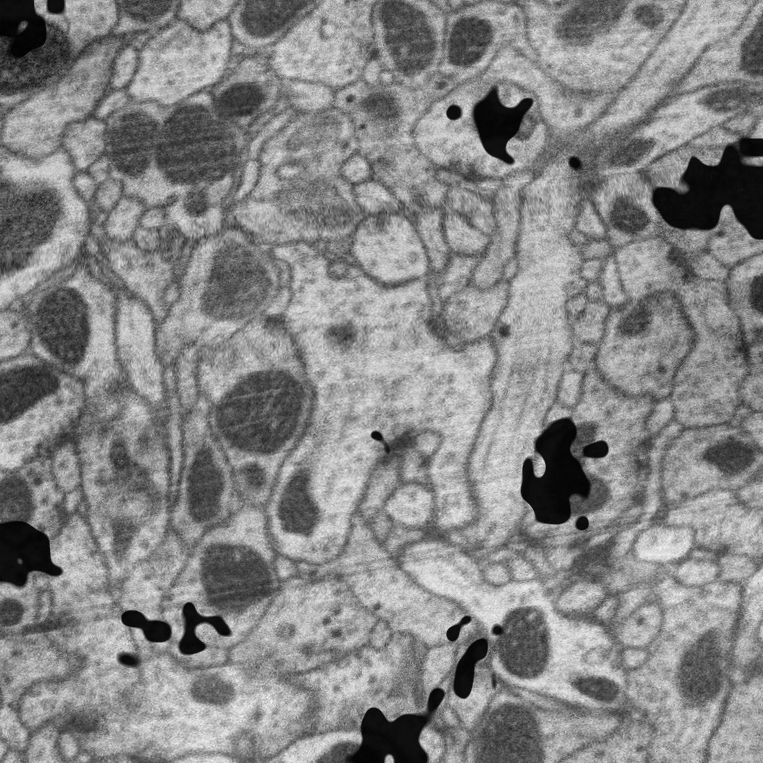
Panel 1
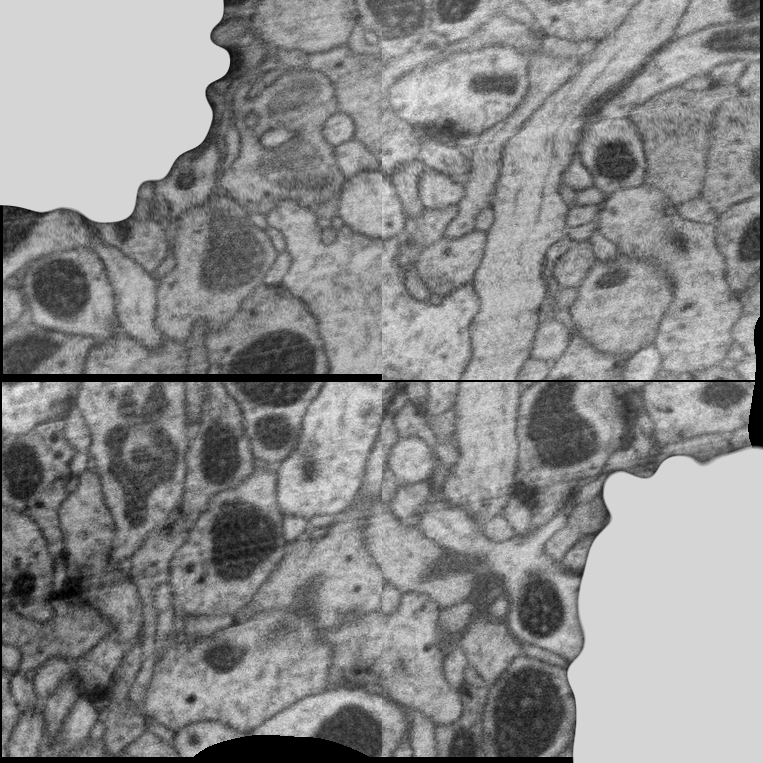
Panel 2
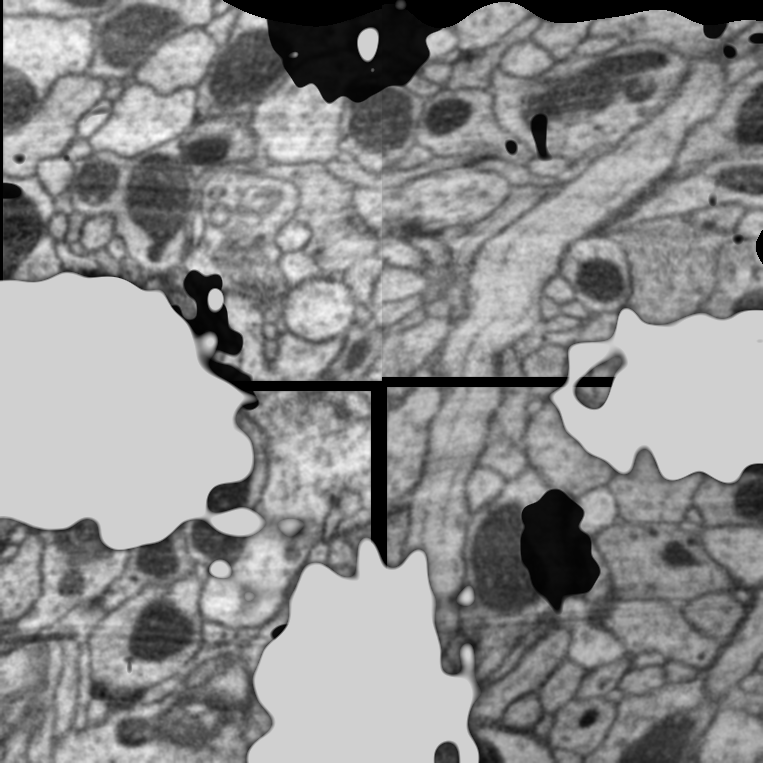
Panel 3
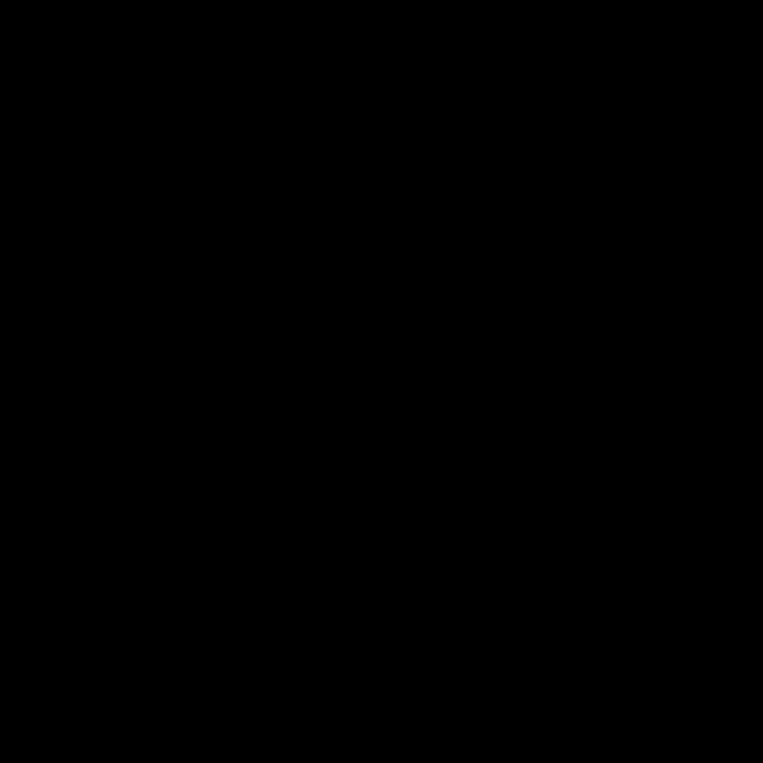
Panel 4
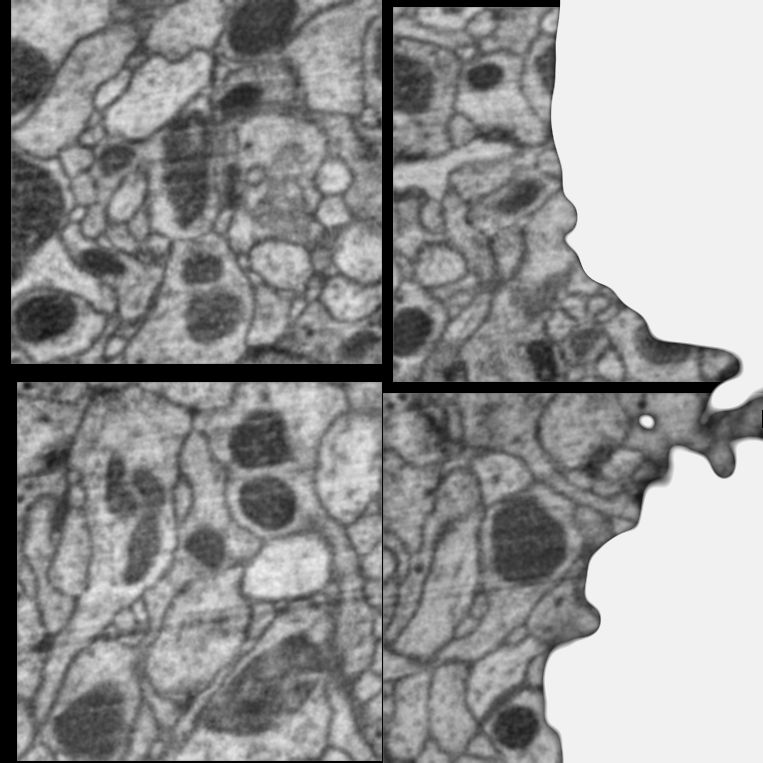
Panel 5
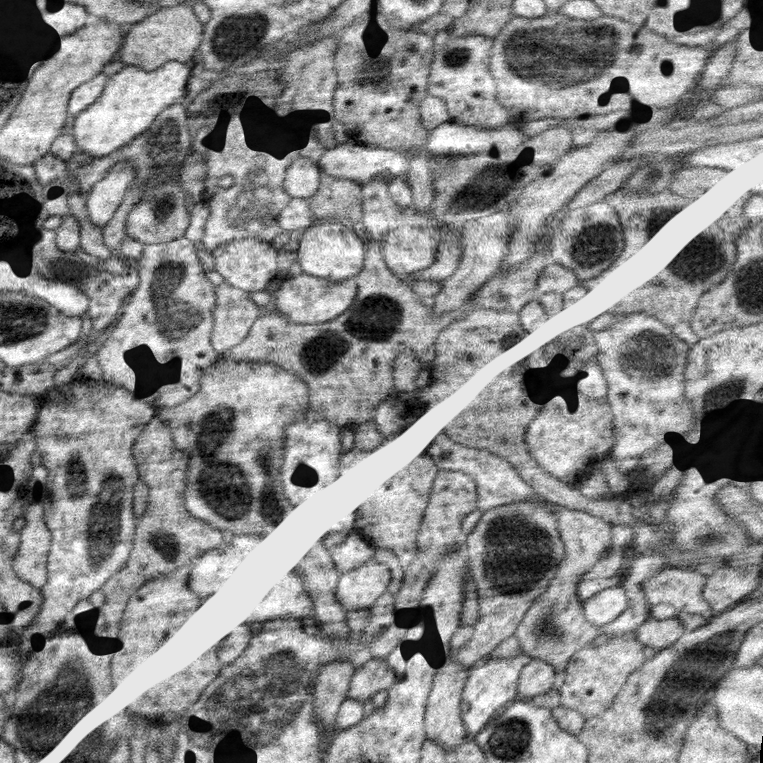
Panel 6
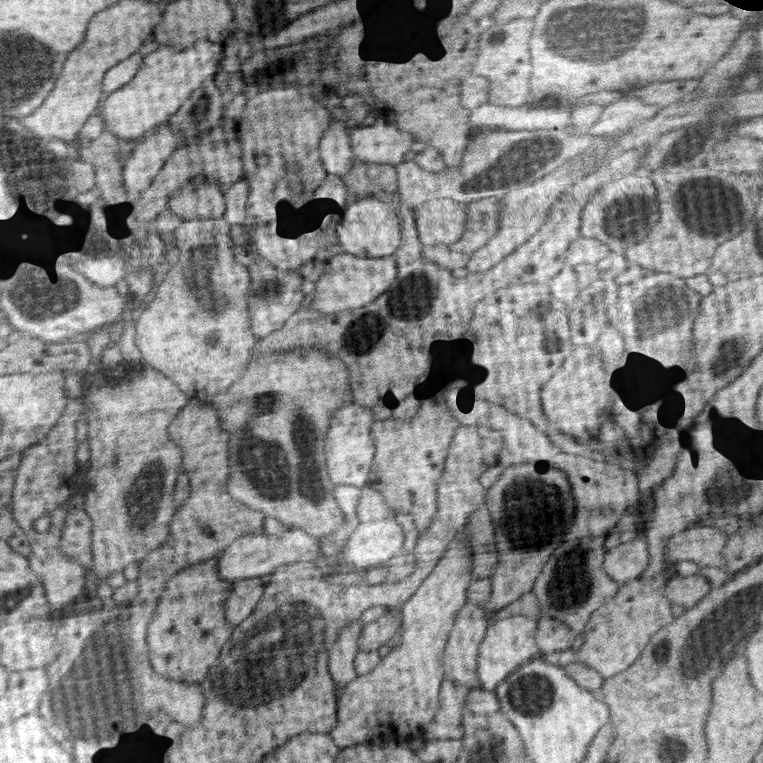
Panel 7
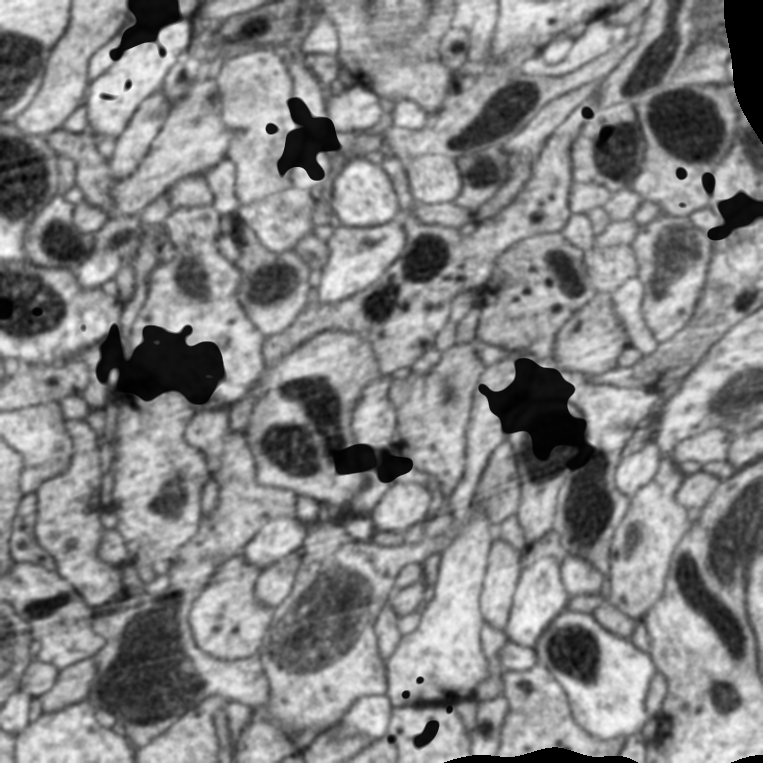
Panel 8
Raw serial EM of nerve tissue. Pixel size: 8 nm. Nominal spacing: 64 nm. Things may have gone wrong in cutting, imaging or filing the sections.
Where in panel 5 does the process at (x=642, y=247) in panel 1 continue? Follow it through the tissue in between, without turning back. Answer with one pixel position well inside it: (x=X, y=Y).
(x=661, y=350)

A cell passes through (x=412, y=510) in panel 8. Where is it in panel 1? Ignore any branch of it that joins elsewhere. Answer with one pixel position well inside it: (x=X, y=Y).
(x=409, y=507)

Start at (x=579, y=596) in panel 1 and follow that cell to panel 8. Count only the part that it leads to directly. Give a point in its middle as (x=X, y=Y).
(x=576, y=576)

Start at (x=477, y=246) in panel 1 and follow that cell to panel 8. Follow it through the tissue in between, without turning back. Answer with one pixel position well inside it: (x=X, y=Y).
(x=435, y=180)

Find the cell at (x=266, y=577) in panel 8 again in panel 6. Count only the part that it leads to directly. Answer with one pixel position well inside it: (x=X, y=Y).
(x=237, y=636)

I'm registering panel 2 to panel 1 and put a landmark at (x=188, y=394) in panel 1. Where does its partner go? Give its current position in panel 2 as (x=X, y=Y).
(x=200, y=354)

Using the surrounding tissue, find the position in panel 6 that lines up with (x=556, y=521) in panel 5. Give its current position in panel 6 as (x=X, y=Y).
(x=550, y=527)

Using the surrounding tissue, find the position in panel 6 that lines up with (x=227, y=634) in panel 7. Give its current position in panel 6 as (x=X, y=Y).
(x=208, y=679)

